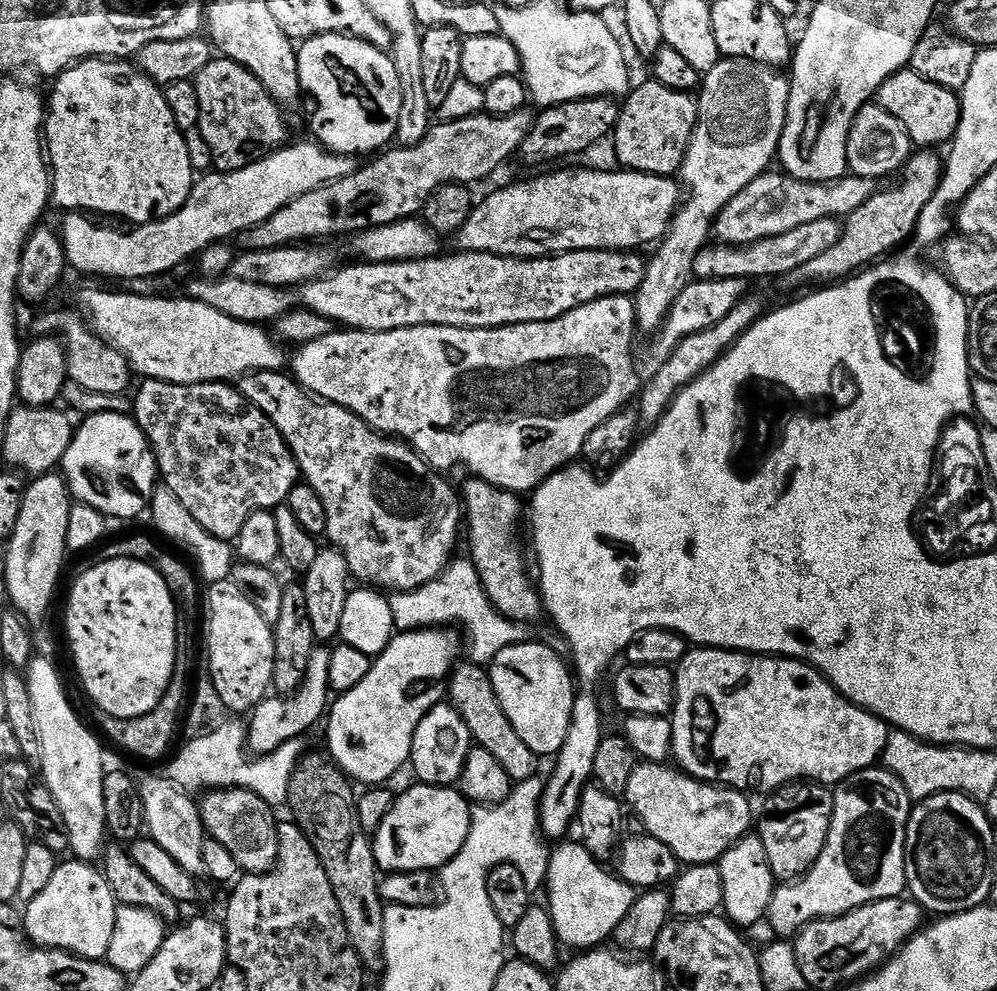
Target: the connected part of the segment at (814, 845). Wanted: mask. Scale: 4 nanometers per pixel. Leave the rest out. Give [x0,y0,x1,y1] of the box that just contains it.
[754,782,834,881]

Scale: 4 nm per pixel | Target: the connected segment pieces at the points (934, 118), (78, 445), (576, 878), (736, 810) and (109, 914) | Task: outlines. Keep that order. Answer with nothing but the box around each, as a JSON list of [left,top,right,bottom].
[[875,70,962,150],[62,412,158,520],[546,842,638,950],[624,763,754,865],[22,858,116,960]]

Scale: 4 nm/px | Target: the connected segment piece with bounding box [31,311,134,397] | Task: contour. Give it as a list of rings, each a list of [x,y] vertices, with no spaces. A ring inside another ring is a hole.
[[[79,311],[76,312],[44,312],[34,317],[31,335],[36,338],[54,336],[63,340],[71,383],[96,395],[123,397],[127,393],[128,383],[134,380],[132,367],[114,345],[107,344],[91,323]]]

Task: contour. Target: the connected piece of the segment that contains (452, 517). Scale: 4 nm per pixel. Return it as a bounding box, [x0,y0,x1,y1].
[238,371,458,593]

